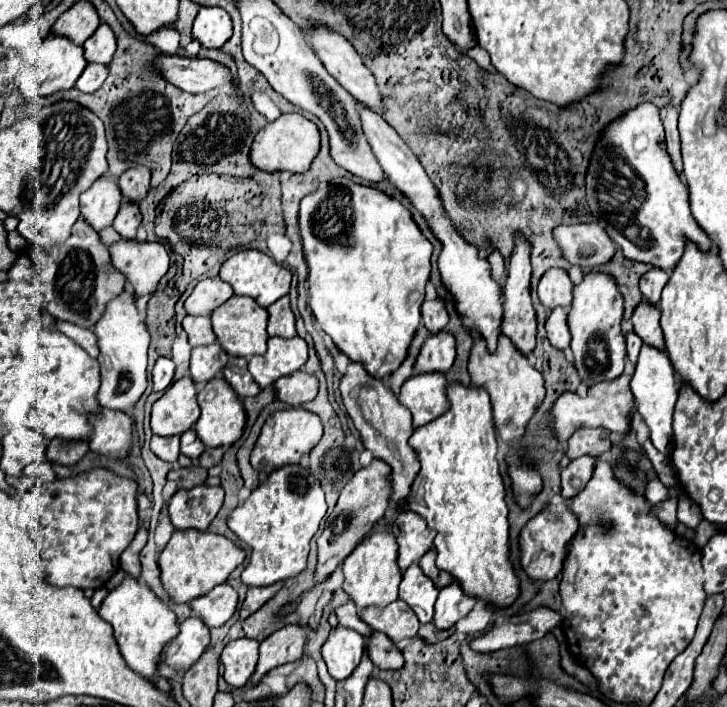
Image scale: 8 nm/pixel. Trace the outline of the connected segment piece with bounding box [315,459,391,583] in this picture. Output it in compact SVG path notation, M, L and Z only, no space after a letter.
M375 459L369 467L359 469L351 477L351 481L345 485L333 513L327 519L327 525L321 537L317 539L319 563L317 563L315 583L331 575L335 567L357 547L357 543L363 541L367 533L371 533L373 525L383 517L389 503L391 503L391 467L387 467L387 463L383 463L381 459Z

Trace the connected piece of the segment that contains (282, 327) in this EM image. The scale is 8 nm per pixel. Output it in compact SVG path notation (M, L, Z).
M283 297L279 301L275 301L269 309L269 327L267 327L267 333L271 337L285 337L285 339L291 339L291 337L297 337L297 331L295 331L295 315L289 307L289 297Z

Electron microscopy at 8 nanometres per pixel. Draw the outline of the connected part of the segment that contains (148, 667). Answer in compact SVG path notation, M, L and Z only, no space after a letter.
M125 575L123 581L115 589L111 589L101 603L99 615L113 625L115 641L125 663L145 679L151 679L155 675L163 643L171 641L179 633L175 613L161 599L157 599L151 587L143 585L133 575Z

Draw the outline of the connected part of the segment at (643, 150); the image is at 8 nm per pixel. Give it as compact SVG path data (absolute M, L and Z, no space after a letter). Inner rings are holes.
M639 103L639 107L633 107L631 111L619 115L619 119L613 119L603 129L585 183L591 213L605 221L607 235L611 235L613 243L623 251L627 259L649 263L661 269L673 269L683 255L685 239L697 243L703 251L711 247L711 241L705 231L699 231L699 227L695 227L695 219L691 219L691 205L687 203L687 183L683 183L681 175L675 171L665 145L665 129L659 109L653 103ZM605 151L619 153L639 177L635 181L637 185L633 183L633 189L637 189L637 193L629 201L607 205L601 203L595 195L595 179L601 173L601 155Z

